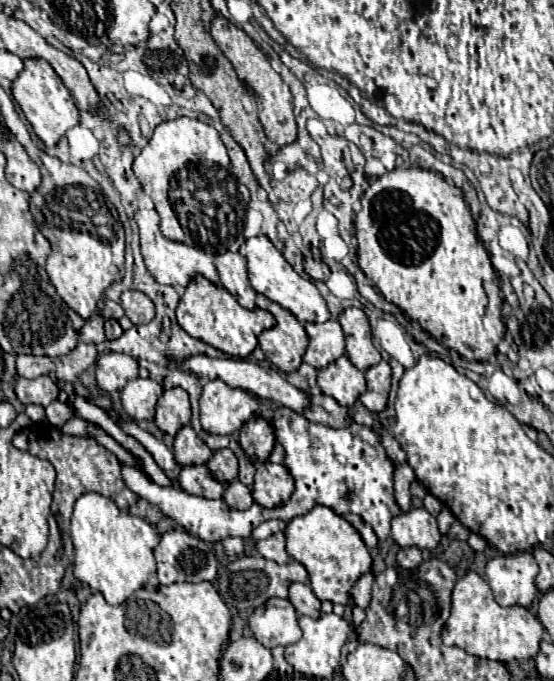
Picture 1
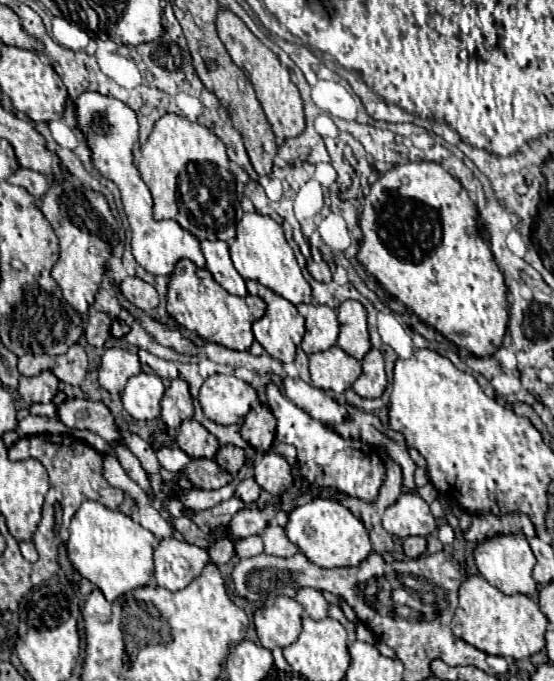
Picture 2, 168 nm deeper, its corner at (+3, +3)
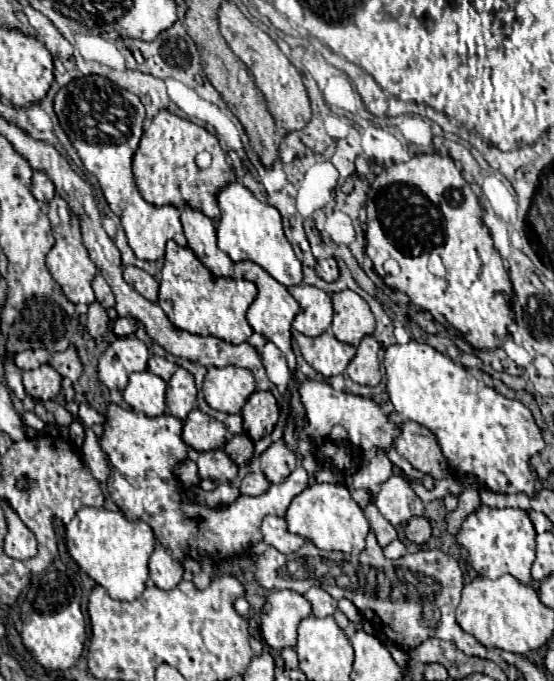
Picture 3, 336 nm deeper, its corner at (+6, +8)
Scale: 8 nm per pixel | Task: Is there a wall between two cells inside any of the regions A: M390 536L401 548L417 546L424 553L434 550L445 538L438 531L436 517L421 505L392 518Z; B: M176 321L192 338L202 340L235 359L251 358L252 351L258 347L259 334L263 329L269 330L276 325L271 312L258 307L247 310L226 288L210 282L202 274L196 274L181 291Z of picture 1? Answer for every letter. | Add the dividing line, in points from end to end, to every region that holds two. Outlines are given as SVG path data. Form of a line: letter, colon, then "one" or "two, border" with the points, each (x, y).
A: one
B: one

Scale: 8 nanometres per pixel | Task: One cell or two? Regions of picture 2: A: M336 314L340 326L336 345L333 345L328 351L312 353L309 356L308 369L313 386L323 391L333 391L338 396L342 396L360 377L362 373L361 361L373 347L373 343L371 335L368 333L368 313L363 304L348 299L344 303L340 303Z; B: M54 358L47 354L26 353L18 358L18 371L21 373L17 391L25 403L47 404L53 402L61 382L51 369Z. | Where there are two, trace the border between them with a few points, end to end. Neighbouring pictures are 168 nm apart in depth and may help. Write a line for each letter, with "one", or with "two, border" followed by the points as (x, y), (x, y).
A: two, border (336, 344), (348, 354), (360, 362)
B: two, border (49, 370), (43, 370), (33, 376), (22, 376)

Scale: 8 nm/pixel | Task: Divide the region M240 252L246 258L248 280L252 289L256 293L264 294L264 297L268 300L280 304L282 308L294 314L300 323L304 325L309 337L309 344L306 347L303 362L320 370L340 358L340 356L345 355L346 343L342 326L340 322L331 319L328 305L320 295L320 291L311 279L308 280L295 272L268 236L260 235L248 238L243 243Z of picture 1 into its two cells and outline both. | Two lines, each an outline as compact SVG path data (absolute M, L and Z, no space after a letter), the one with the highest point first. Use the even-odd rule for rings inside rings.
M260 235L248 238L243 243L240 252L246 258L248 280L256 293L264 294L268 300L280 304L282 308L294 314L302 325L306 322L322 323L331 319L328 305L315 284L311 279L308 280L295 272L268 236Z
M334 319L322 323L306 322L304 328L309 344L303 362L309 366L320 370L345 355L346 343L340 322Z

